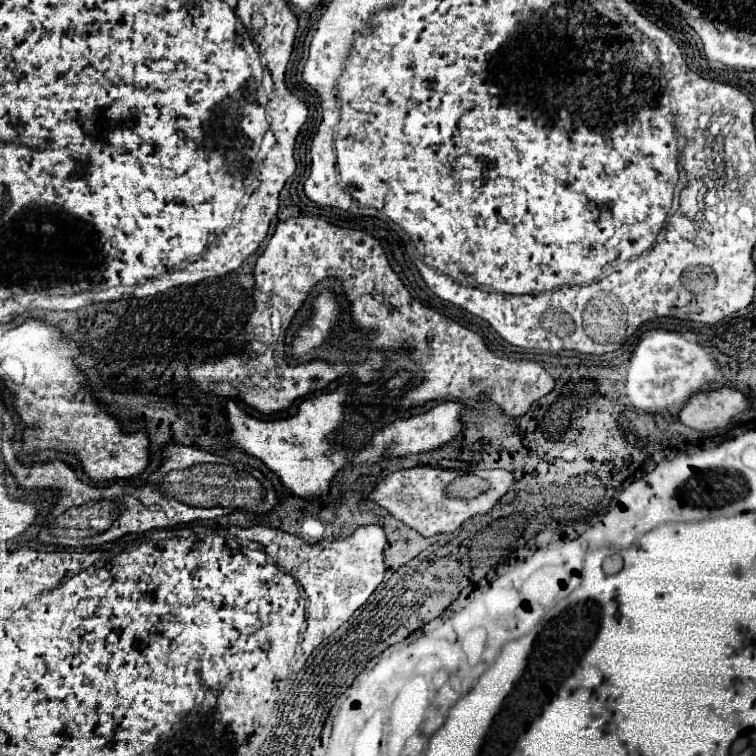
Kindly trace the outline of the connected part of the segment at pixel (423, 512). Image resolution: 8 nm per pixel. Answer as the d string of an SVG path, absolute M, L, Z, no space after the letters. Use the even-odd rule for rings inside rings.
M415 466L411 470L399 470L391 476L387 476L383 482L377 484L377 488L369 494L371 500L375 500L379 506L389 510L397 520L405 522L409 528L417 530L423 536L435 536L443 532L457 530L467 518L475 514L489 512L501 496L509 492L509 488L515 484L515 476L509 470L483 470L481 476L485 476L491 482L491 488L477 498L463 500L453 498L447 494L447 486L457 478L455 470L443 470L443 468L431 468L431 466Z

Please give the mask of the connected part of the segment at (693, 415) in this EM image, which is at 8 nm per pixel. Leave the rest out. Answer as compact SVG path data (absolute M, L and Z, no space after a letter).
M719 388L695 394L679 412L679 420L693 430L725 428L737 414L747 414L751 400L741 390Z

